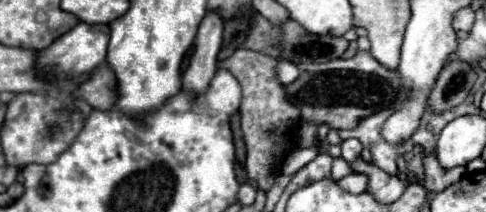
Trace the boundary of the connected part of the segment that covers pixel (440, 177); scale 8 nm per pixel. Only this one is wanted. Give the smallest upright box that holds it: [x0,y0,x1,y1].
[422,155,466,195]

